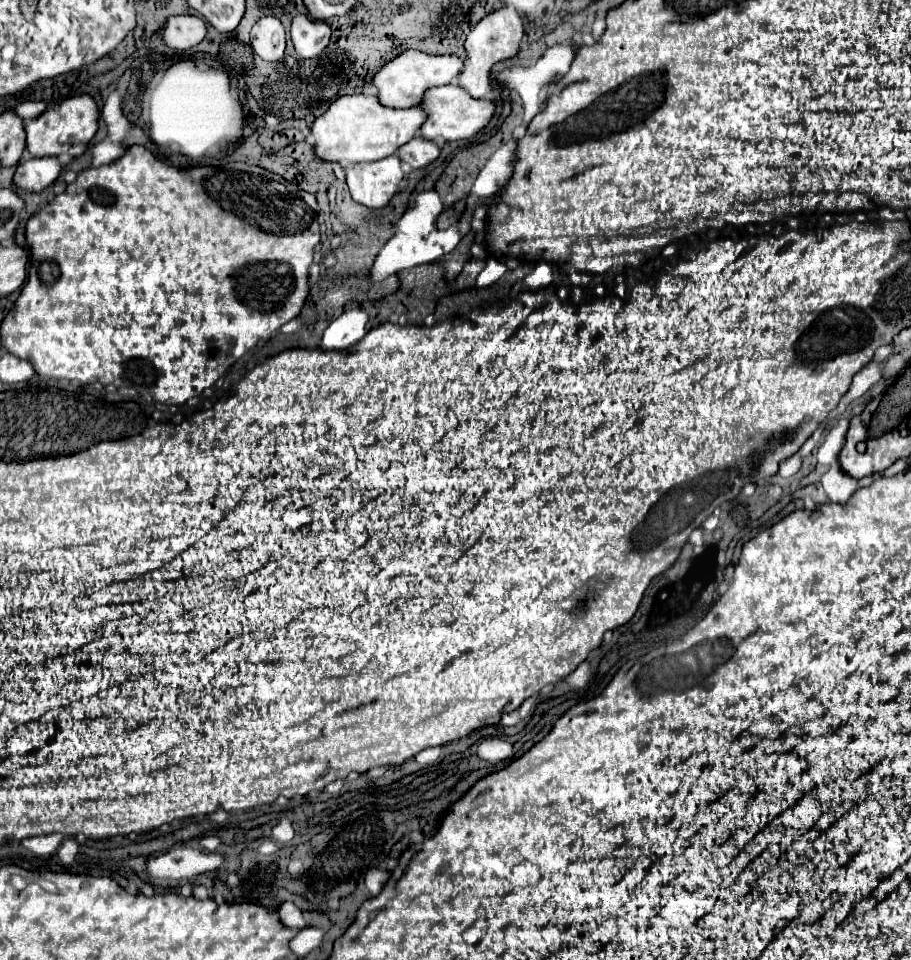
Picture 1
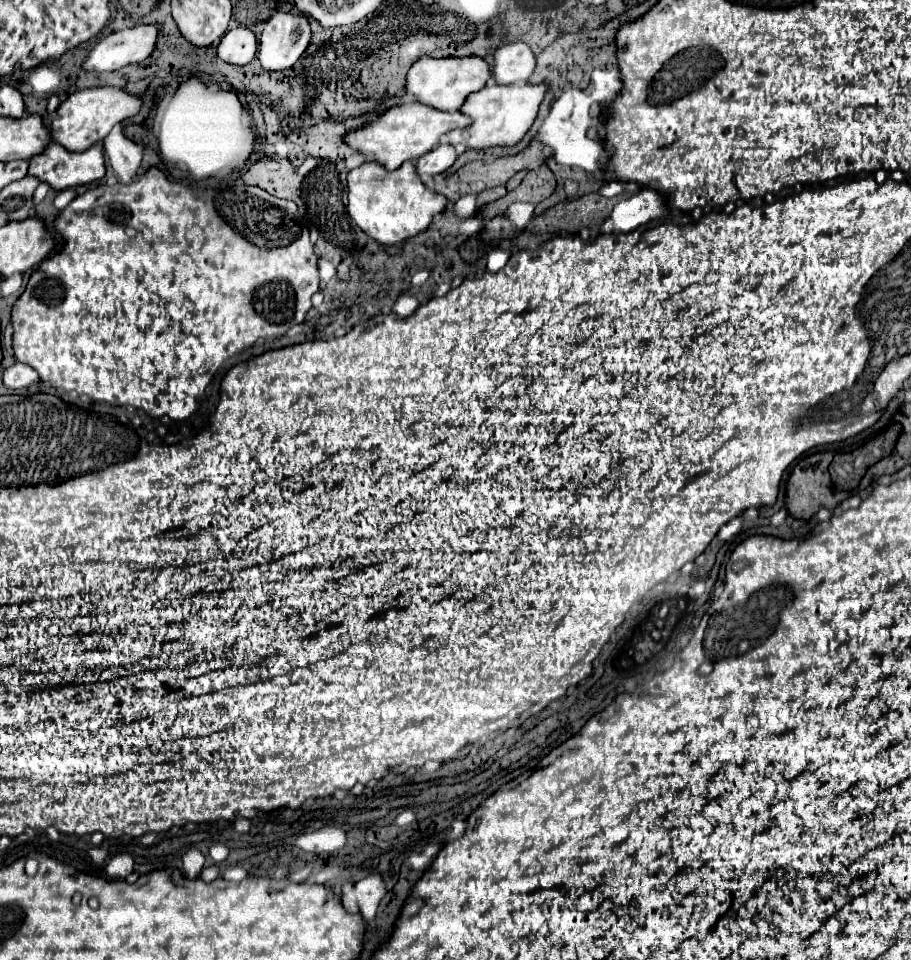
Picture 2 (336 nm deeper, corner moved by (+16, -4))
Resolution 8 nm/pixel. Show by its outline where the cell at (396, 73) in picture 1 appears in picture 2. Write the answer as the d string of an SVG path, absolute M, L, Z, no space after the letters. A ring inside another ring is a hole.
M422 57L414 63L414 69L408 71L404 87L406 93L414 95L418 103L424 103L440 111L458 111L460 103L464 103L464 95L480 91L480 87L484 87L490 77L490 67L482 57Z

